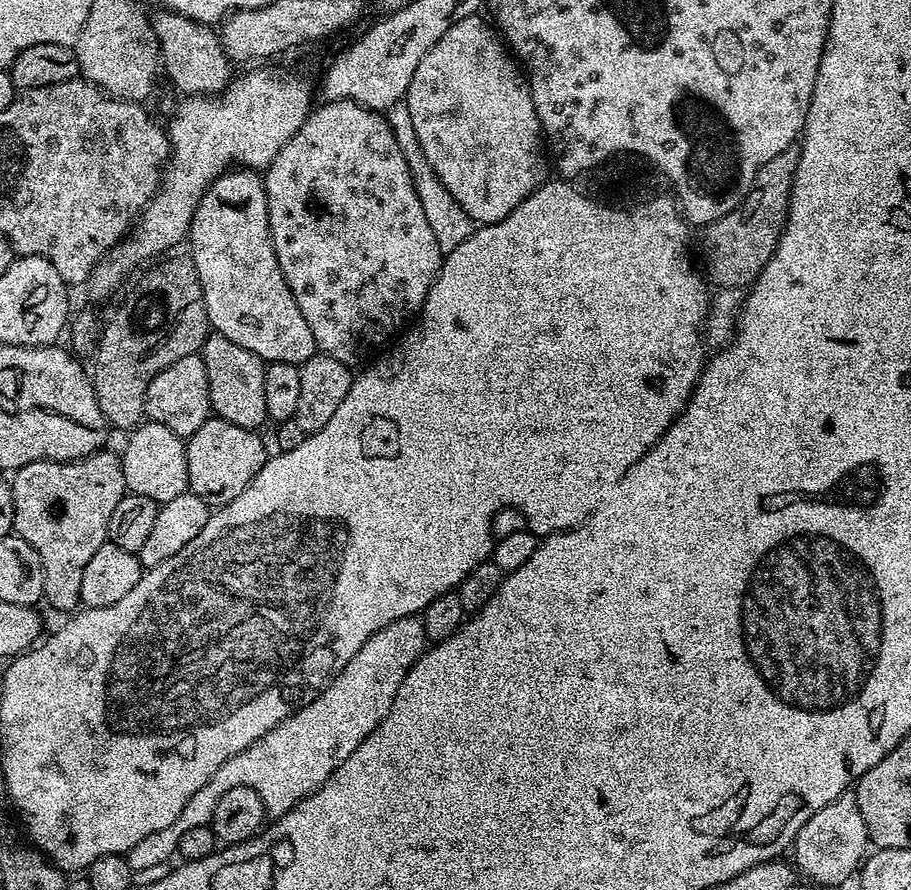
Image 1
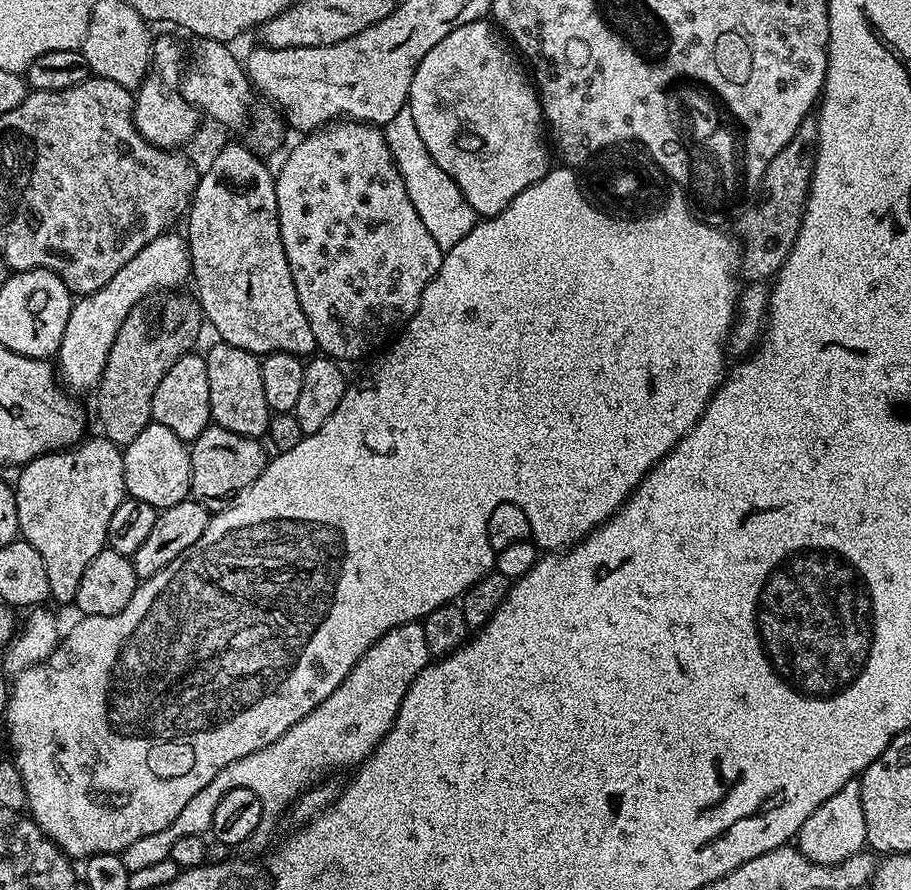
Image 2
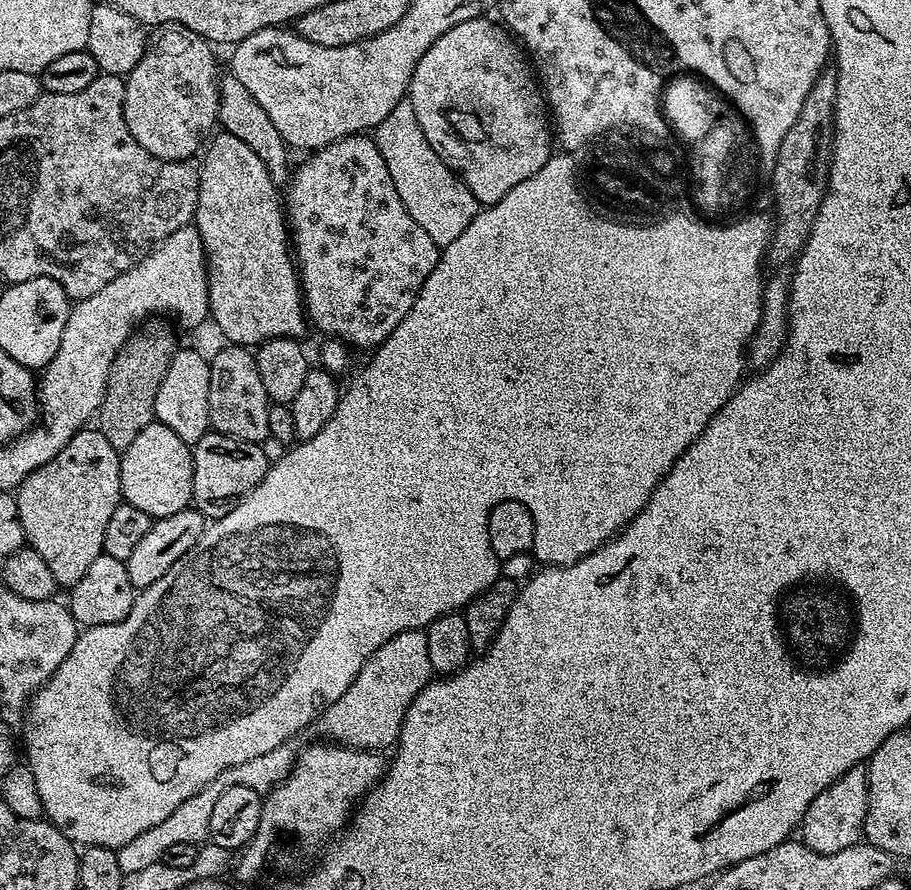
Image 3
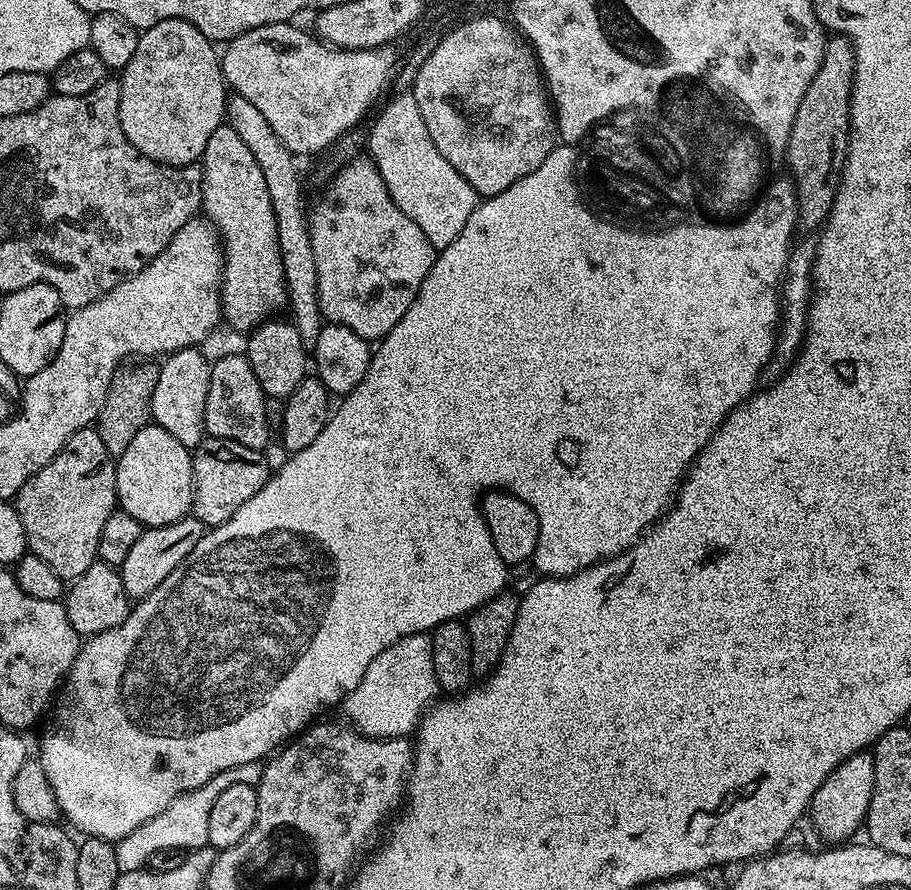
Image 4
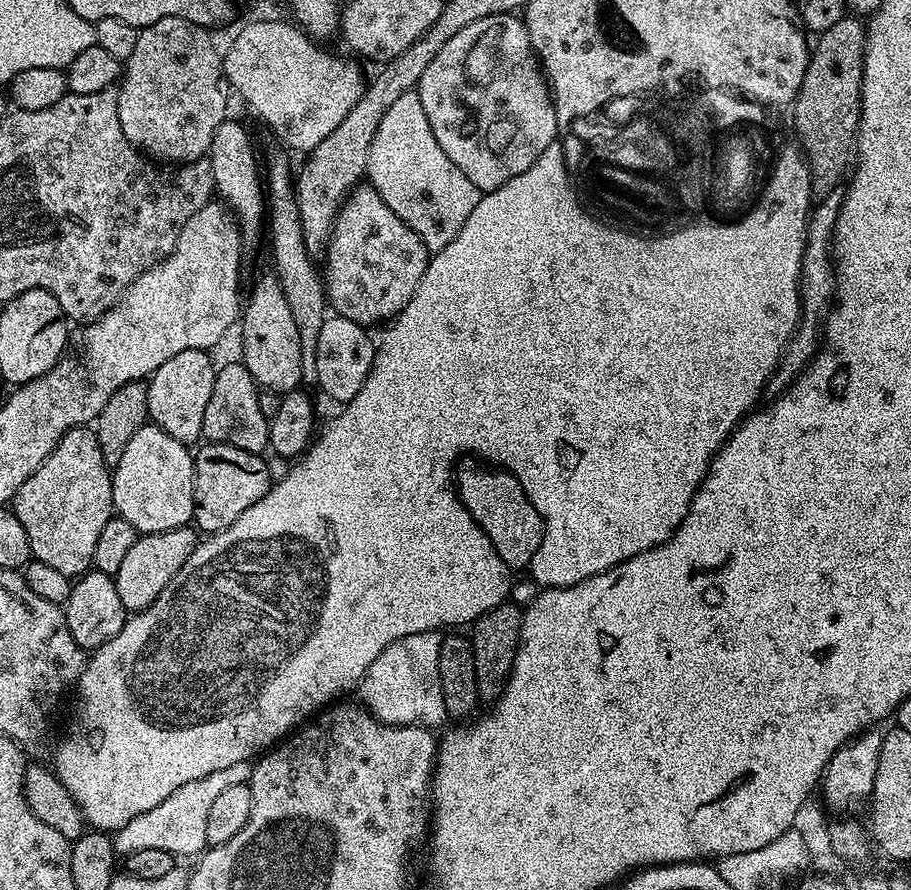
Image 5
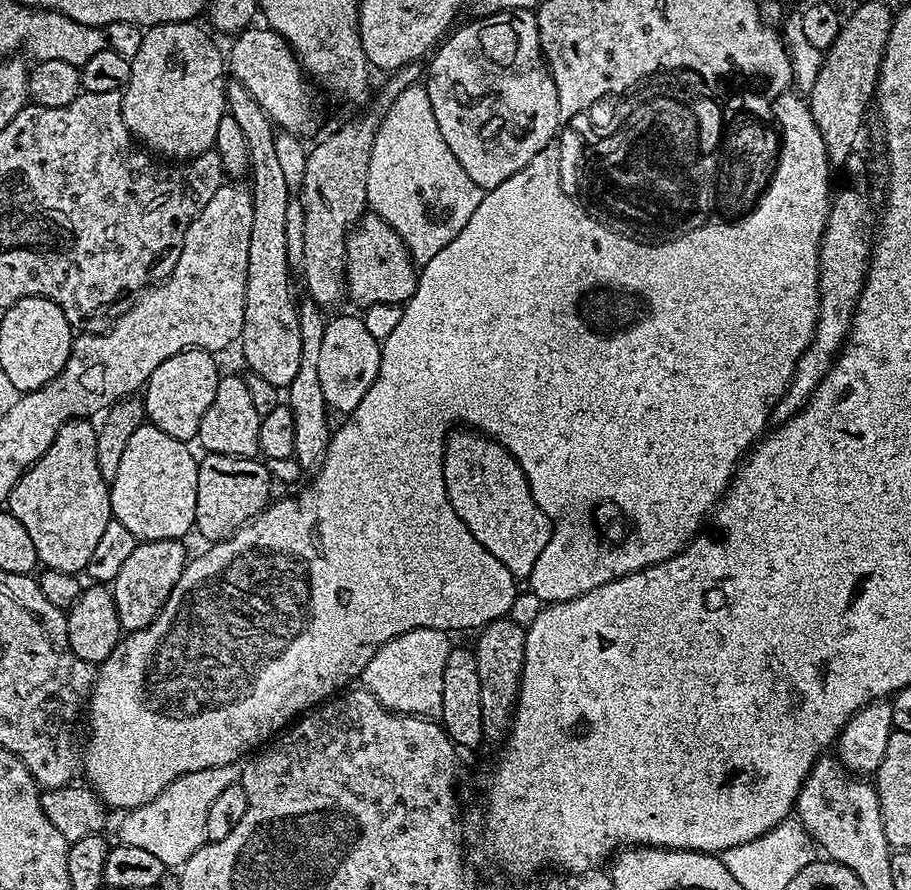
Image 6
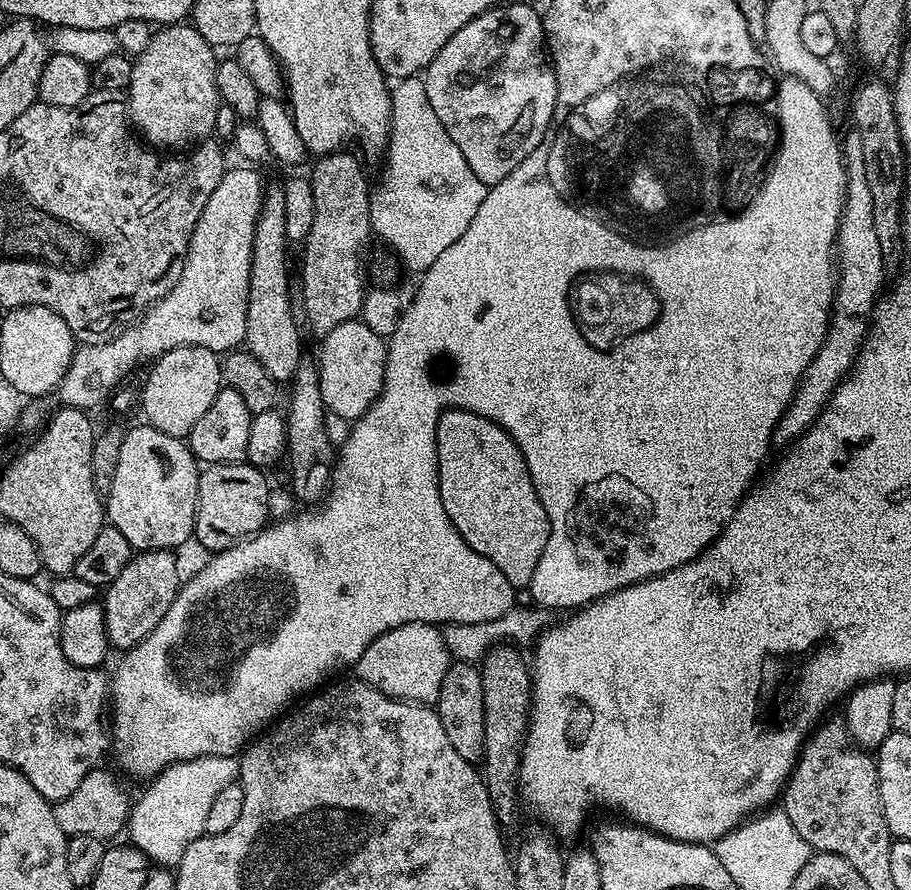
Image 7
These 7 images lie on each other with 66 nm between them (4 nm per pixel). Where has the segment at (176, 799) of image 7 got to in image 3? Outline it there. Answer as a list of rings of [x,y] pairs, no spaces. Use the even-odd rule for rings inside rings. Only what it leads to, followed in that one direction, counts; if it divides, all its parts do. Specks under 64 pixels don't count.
[[[286,743],[270,750],[270,754],[262,754],[258,758],[250,758],[250,762],[242,762],[242,766],[227,768],[225,772],[218,774],[218,778],[214,778],[214,782],[210,782],[202,790],[198,790],[198,794],[194,794],[194,798],[186,798],[186,802],[182,802],[182,806],[178,806],[178,810],[174,810],[174,814],[170,814],[170,818],[158,822],[158,826],[150,826],[150,830],[138,834],[138,838],[133,838],[131,842],[126,842],[126,846],[116,849],[118,867],[122,869],[122,874],[134,873],[139,869],[145,869],[146,866],[160,862],[162,854],[166,854],[166,850],[178,842],[199,845],[201,842],[207,841],[210,814],[214,811],[214,806],[222,795],[222,790],[226,790],[230,786],[250,786],[250,790],[261,794],[271,792],[292,769],[294,759],[294,748],[292,747],[291,743]]]

